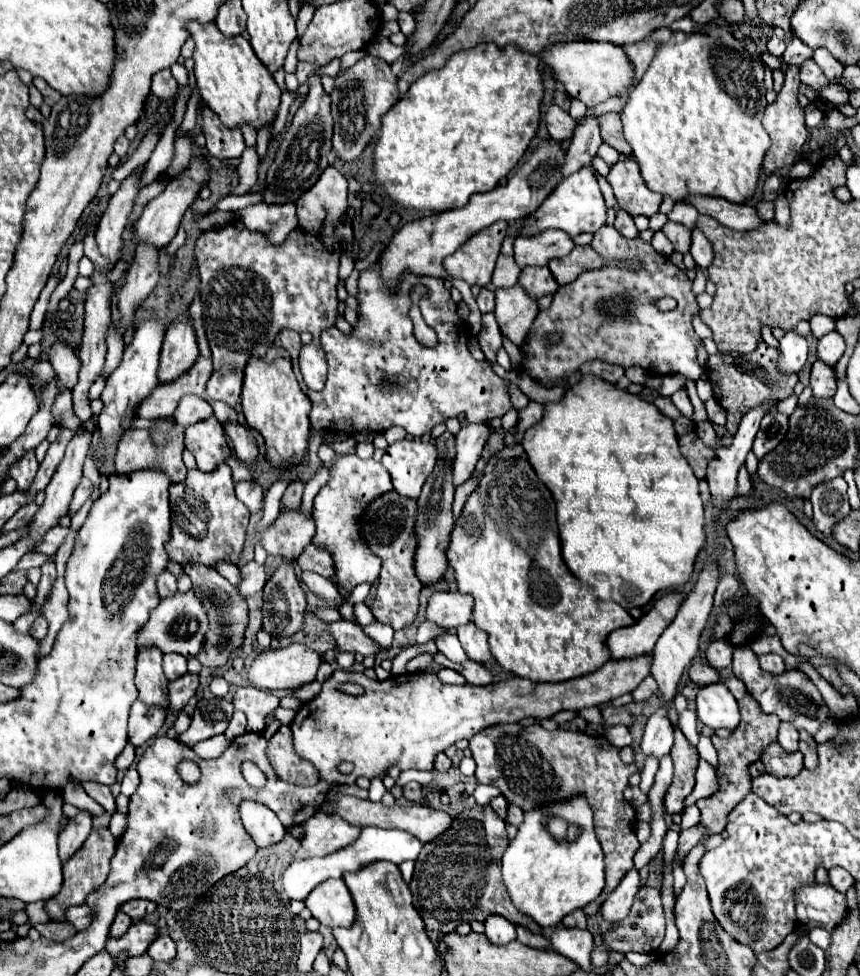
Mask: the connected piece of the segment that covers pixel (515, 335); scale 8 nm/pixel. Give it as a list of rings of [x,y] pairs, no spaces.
[[[516,283],[514,287],[496,289],[494,315],[500,331],[510,341],[520,345],[538,315],[538,301],[532,299],[520,283]]]

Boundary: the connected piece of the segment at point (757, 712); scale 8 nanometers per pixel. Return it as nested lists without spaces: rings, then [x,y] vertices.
[[[744,695],[738,701],[740,715],[740,723],[734,733],[728,739],[720,739],[720,737],[712,737],[712,743],[718,751],[718,769],[716,769],[716,777],[718,777],[718,793],[714,793],[712,797],[706,799],[698,799],[698,807],[700,807],[700,823],[710,829],[710,835],[720,833],[726,827],[726,817],[728,813],[752,791],[752,777],[748,767],[754,761],[760,761],[762,751],[766,749],[766,745],[776,743],[778,739],[778,725],[780,719],[776,715],[766,715],[762,713],[762,709],[758,707],[758,703],[750,697]]]

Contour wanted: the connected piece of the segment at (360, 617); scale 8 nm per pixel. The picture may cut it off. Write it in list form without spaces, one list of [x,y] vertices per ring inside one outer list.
[[[363,602],[354,605],[354,613],[361,626],[366,626],[374,620],[371,610]]]

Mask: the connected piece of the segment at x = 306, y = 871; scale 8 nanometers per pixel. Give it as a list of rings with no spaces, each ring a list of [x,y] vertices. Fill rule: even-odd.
[[[364,827],[360,837],[344,847],[344,849],[338,849],[334,853],[330,853],[328,857],[322,857],[322,859],[306,859],[306,861],[294,861],[286,873],[284,873],[284,891],[288,895],[288,899],[296,899],[296,901],[304,901],[308,897],[308,893],[314,889],[314,885],[330,879],[330,877],[342,877],[346,871],[356,871],[358,867],[366,865],[366,863],[372,863],[372,861],[392,861],[392,863],[402,863],[406,859],[418,859],[422,851],[422,843],[405,831],[390,829],[376,829],[376,827]]]

